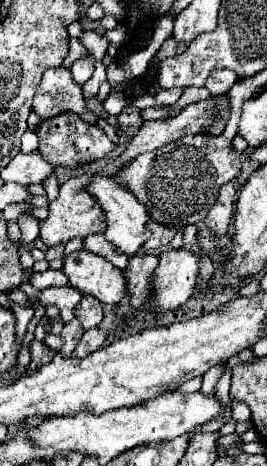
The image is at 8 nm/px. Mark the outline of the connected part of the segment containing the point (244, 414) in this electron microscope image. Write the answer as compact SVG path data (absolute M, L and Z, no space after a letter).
M232 401L232 418L236 421L250 420L251 411L244 402Z

